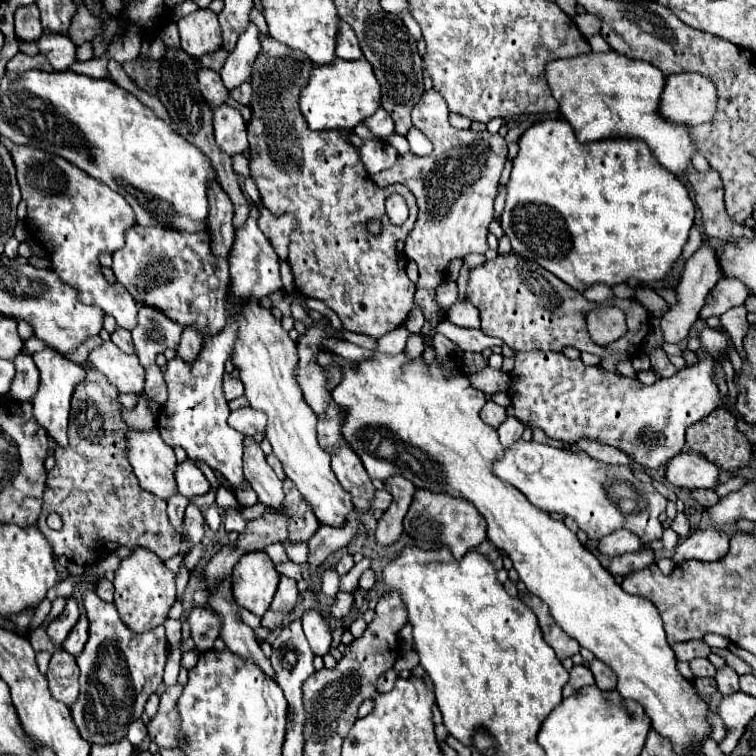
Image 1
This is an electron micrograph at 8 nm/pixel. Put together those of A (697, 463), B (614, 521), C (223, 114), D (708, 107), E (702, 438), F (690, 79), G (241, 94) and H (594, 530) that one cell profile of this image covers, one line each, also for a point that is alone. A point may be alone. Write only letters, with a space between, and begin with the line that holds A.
A
B H
C
D F
E
G

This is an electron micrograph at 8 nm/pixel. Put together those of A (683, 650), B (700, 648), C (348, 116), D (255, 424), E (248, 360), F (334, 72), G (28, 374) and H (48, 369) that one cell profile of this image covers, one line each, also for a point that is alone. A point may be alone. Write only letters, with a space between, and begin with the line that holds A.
A B
C F
D
E
G
H

